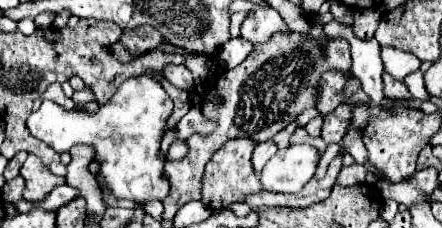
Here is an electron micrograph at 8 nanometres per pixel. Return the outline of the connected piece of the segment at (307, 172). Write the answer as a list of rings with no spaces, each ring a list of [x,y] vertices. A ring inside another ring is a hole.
[[[291,144],[279,150],[263,168],[261,184],[269,192],[299,192],[319,166],[319,150],[313,144]]]

